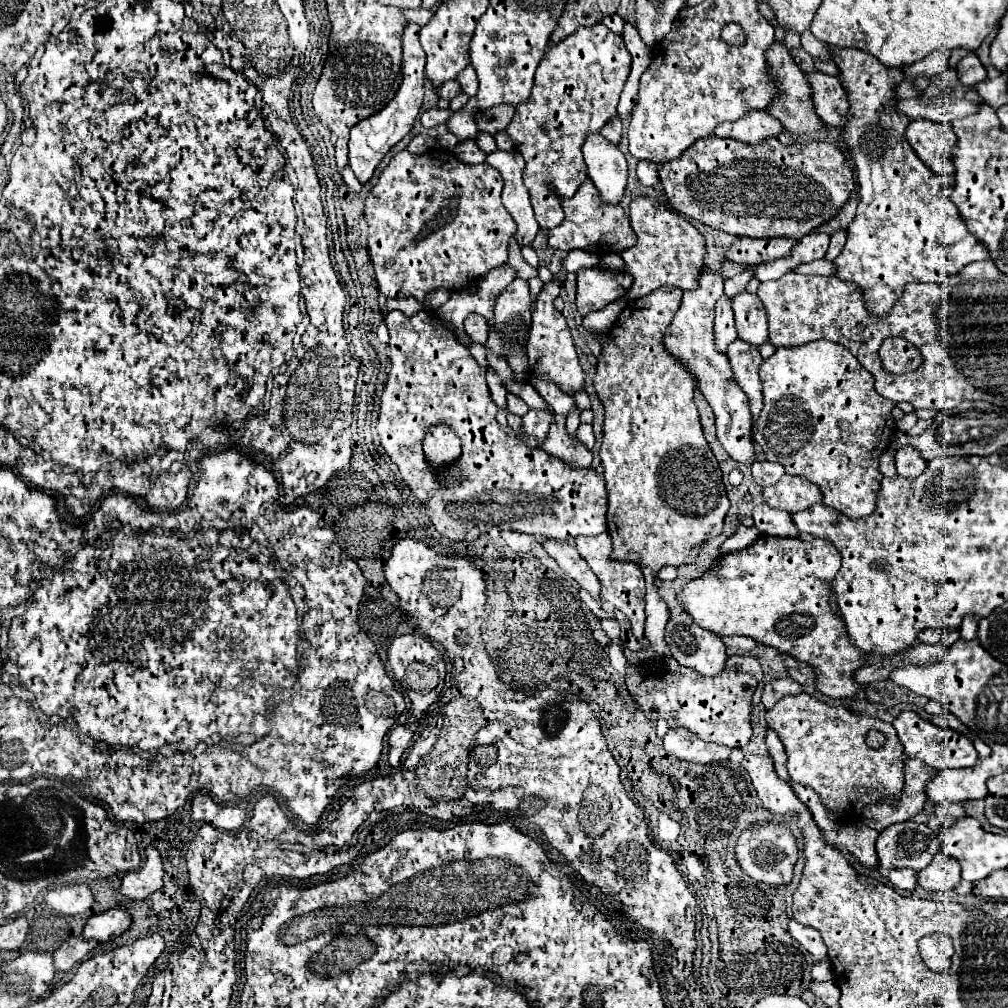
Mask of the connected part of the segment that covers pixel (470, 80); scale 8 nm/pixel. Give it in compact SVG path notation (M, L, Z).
M467 66L467 68L457 76L457 80L459 80L459 84L461 84L461 88L463 88L463 92L465 92L467 96L475 96L475 94L477 94L479 82L477 82L477 74L475 74L475 70L473 70L471 66Z

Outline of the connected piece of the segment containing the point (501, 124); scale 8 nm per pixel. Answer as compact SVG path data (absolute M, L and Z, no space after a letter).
M501 104L501 106L493 108L491 112L487 110L487 112L479 114L477 126L479 126L481 132L497 134L497 132L501 132L501 130L505 130L509 126L509 120L513 120L513 116L515 116L515 106Z

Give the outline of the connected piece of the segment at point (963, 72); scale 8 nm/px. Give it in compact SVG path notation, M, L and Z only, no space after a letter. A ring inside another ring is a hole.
M969 52L959 64L957 64L957 74L959 74L959 80L965 84L965 86L973 86L973 84L979 84L987 78L987 72L981 64L981 60L977 58L975 52Z

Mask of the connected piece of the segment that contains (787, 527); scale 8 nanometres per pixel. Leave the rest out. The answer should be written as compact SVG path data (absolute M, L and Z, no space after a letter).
M767 504L755 506L753 520L755 520L755 528L767 536L789 536L789 538L793 538L799 534L789 512L769 508Z

